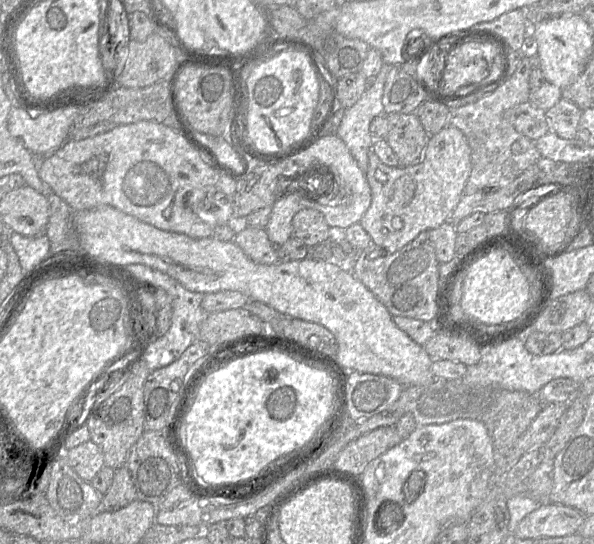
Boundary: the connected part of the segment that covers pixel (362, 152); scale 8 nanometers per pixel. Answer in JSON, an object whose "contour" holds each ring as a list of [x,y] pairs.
{"contour":[[[383,63],[376,78],[368,81],[368,87],[360,99],[345,110],[337,130],[337,136],[345,143],[365,176],[374,141],[370,133],[370,124],[375,117],[384,114],[383,90],[387,76],[394,66]]]}

